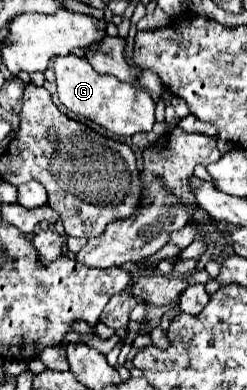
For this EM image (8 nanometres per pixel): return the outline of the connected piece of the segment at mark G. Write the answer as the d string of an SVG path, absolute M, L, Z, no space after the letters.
M74 55L56 57L54 71L56 71L58 99L76 117L90 119L96 125L120 137L132 137L134 133L152 131L156 123L154 101L144 89L136 89L132 83L118 81L112 75L100 75L82 57L74 57Z

